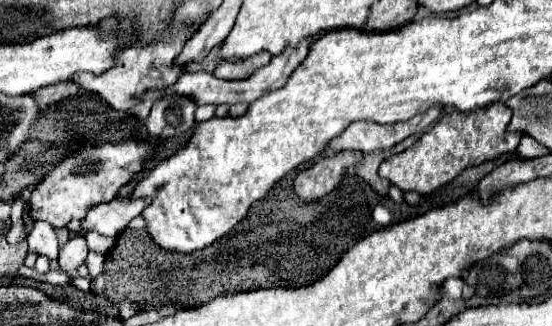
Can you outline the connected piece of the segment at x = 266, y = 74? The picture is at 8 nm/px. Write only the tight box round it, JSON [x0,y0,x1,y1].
[170,37,312,105]

